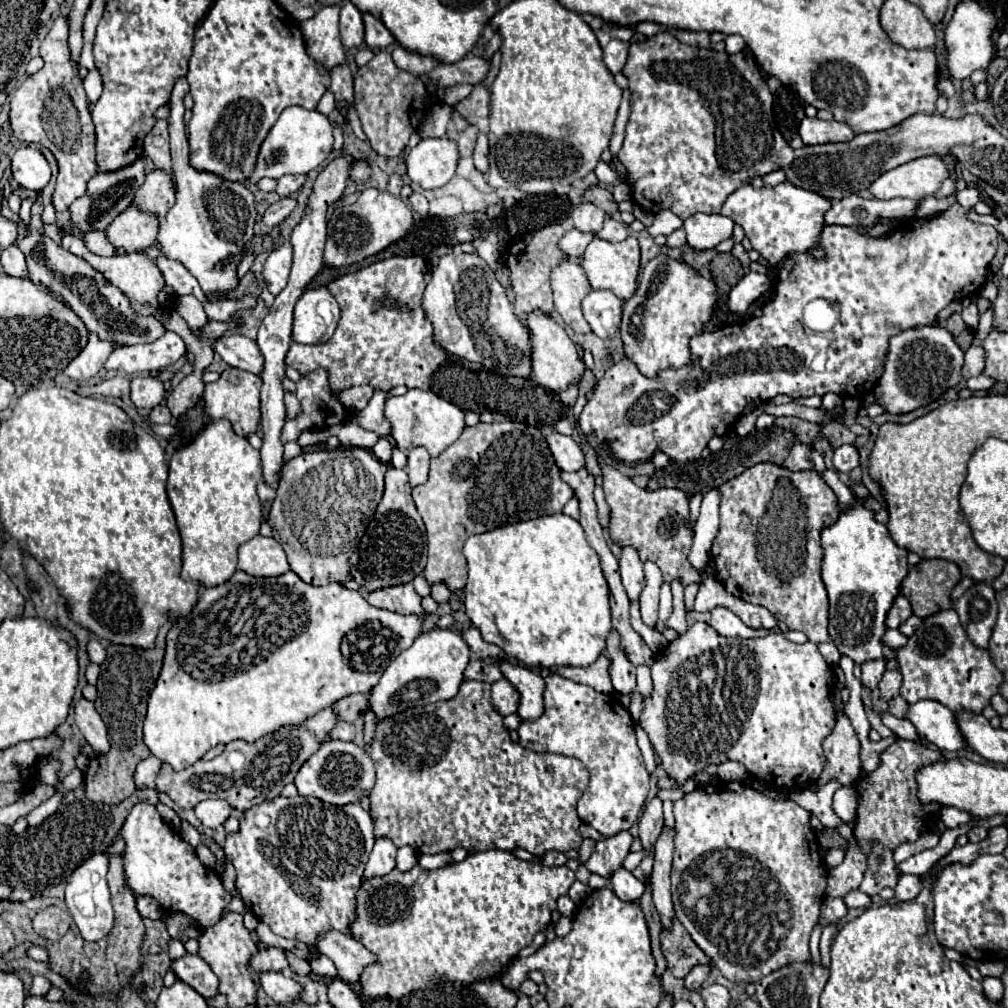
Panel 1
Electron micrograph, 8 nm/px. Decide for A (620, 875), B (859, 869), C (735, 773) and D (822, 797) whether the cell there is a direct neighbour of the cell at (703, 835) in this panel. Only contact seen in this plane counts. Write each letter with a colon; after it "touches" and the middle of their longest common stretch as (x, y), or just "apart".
A: apart
B: touches (826, 882)
C: touches (729, 780)
D: touches (799, 804)

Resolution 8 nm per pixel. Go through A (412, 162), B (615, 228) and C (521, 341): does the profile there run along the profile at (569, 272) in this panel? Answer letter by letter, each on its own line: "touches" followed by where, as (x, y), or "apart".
A: apart
B: apart
C: apart

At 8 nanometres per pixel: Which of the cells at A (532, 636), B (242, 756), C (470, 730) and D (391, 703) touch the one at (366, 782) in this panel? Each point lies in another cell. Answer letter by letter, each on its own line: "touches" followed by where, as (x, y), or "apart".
A: apart
B: touches (307, 758)
C: touches (374, 770)
D: apart

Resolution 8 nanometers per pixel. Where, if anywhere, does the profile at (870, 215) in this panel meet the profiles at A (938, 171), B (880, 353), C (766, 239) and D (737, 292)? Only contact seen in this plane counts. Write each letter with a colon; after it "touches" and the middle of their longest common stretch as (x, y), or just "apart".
A: touches (894, 197)
B: touches (841, 225)
C: touches (824, 213)
D: apart

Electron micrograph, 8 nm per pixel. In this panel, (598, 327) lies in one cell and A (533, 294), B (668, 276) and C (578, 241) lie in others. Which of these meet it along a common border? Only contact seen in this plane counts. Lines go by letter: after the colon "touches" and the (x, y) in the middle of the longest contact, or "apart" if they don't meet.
A: apart
B: touches (621, 318)
C: apart

